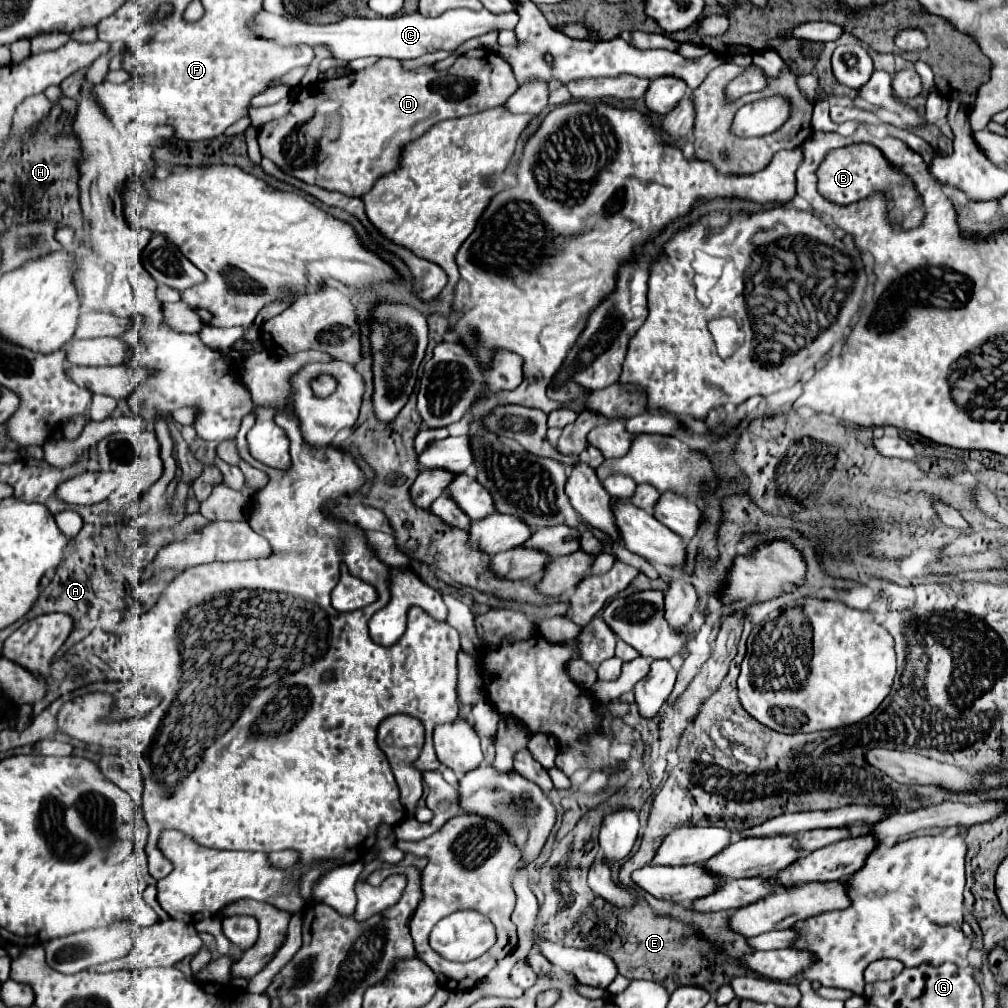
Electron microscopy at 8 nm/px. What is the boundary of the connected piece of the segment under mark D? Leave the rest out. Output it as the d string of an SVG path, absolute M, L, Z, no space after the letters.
M473 49L461 55L445 71L437 71L433 65L405 69L401 67L399 59L379 59L371 67L341 79L347 81L319 81L301 89L291 111L285 117L267 123L259 131L259 147L261 153L275 161L285 173L309 185L317 185L327 191L339 191L349 197L363 197L375 185L377 177L393 173L393 169L399 165L403 145L417 141L417 137L427 133L433 125L445 119L475 115L485 109L499 107L519 87L511 65L491 49Z

